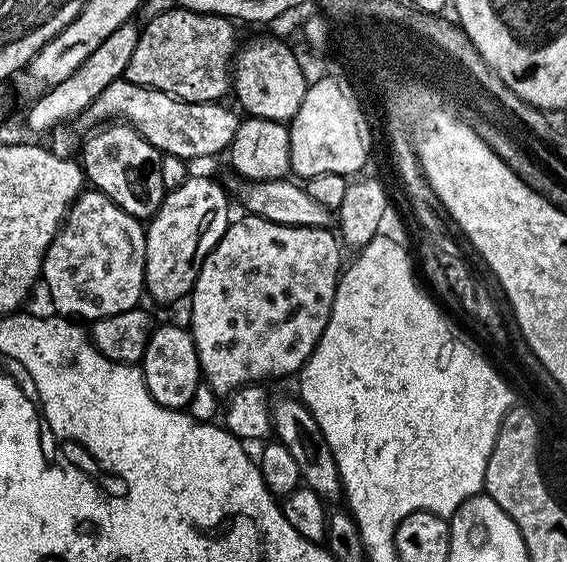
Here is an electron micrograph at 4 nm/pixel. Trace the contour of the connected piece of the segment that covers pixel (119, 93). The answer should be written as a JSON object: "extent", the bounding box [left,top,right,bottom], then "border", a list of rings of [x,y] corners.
{"extent":[82,78,241,162],"border":[[[121,78],[110,82],[110,86],[94,98],[94,102],[82,113],[82,120],[92,124],[88,126],[100,126],[105,122],[126,123],[163,155],[195,162],[199,156],[216,156],[231,145],[241,117],[224,106],[220,102],[191,104]]]}

